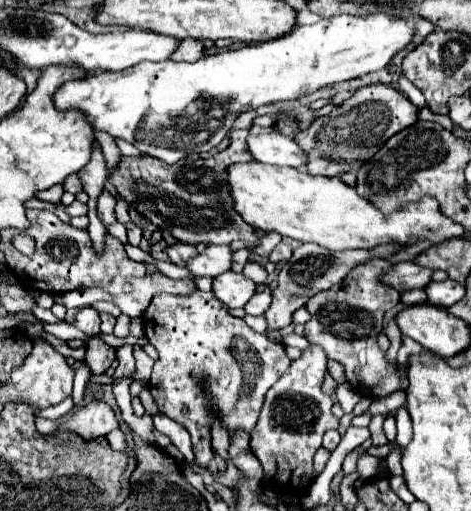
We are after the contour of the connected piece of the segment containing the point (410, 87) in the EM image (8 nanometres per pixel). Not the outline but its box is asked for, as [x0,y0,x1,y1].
[398,77,426,107]

